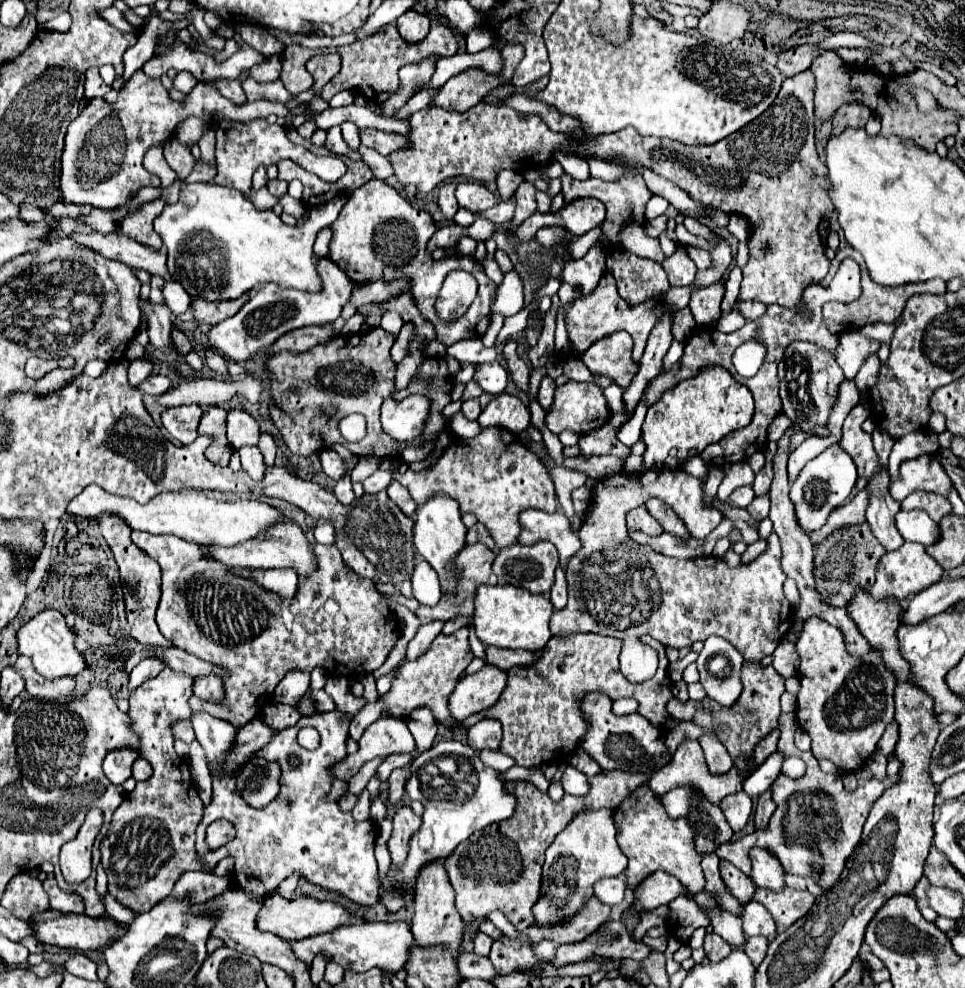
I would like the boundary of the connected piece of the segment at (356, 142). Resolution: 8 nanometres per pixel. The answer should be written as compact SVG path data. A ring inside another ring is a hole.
M350 121L342 123L342 135L344 135L346 145L348 145L352 151L356 151L356 149L360 147L360 139L358 139L358 127L356 127L354 123L350 123Z

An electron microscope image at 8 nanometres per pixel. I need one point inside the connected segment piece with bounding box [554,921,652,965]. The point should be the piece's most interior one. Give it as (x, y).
(612, 941)

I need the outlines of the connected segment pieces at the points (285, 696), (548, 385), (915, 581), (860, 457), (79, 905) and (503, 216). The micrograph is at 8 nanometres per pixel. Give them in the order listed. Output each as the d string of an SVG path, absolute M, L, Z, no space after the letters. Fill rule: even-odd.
M290 671L276 685L272 699L278 703L289 704L299 701L310 687L310 674L301 671Z
M544 375L542 377L542 383L540 383L540 387L538 387L538 401L540 401L540 405L546 409L546 407L550 407L550 399L552 399L552 395L554 395L554 387L556 387L556 383L548 377L548 375Z
M904 543L896 551L888 551L882 555L876 567L876 583L870 587L870 593L878 597L894 597L894 599L910 599L912 595L920 593L922 589L930 587L932 583L940 581L944 569L926 553L926 547L920 543Z
M856 405L842 425L842 439L838 445L854 459L858 467L858 475L864 479L872 479L880 471L878 469L880 459L872 445L872 435L862 429L866 417L868 417L868 409Z
M46 879L44 889L50 897L50 907L62 913L84 913L84 901L78 893L66 893L58 887L56 879Z
M512 197L512 199L508 199L508 201L500 201L496 207L488 209L488 211L484 211L484 213L478 213L478 215L490 219L492 223L504 225L504 223L508 223L508 221L514 217L514 211L516 211L516 199Z

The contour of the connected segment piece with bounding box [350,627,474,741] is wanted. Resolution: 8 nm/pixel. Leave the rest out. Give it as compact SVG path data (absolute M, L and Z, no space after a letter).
M466 627L458 629L452 635L442 635L440 633L432 641L432 647L428 649L428 653L424 653L420 659L416 659L416 661L407 660L407 662L398 664L390 693L380 695L372 703L366 703L366 707L356 717L352 717L352 721L350 721L350 737L358 741L360 735L364 733L364 729L370 723L374 723L374 721L378 721L382 717L384 709L388 709L392 713L392 717L396 717L396 719L406 719L414 709L428 707L440 723L446 723L446 725L450 723L450 727L454 729L456 721L454 721L452 713L448 711L448 697L456 689L460 673L464 673L464 669L470 665L472 659L474 659L474 655L472 655L470 645L468 645L468 629Z

